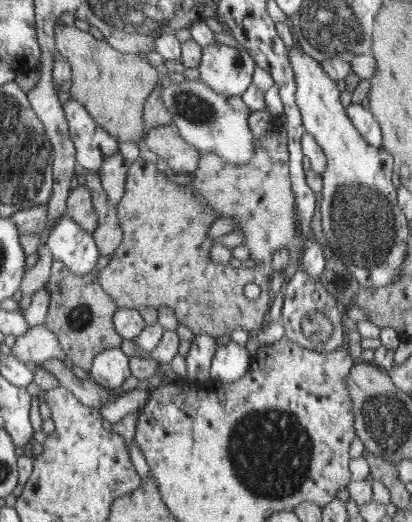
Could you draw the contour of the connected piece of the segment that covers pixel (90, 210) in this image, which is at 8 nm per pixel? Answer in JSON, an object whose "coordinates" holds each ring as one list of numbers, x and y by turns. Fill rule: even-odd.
{"coordinates":[[76,185,71,190,66,206,66,214,74,219,84,231,94,233,97,214,92,206,92,196,88,186]]}

